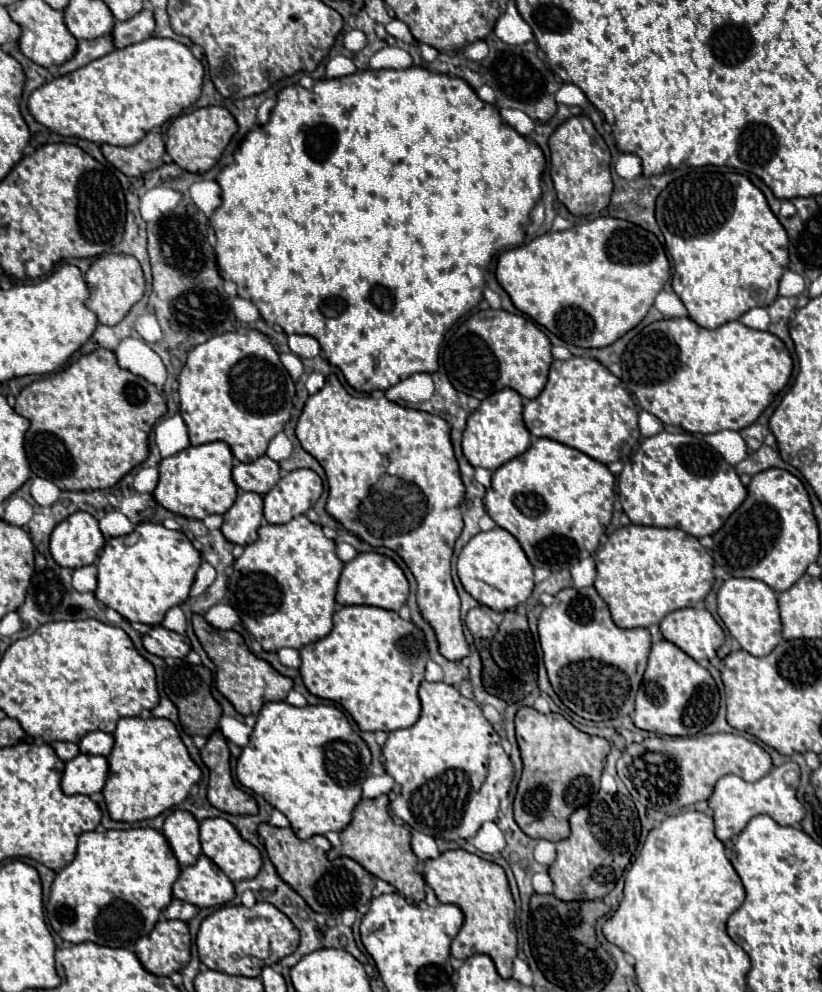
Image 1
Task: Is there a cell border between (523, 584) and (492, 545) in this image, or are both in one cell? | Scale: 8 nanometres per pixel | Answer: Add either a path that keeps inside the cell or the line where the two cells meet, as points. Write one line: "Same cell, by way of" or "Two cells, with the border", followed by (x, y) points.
Same cell, by way of (510, 581)

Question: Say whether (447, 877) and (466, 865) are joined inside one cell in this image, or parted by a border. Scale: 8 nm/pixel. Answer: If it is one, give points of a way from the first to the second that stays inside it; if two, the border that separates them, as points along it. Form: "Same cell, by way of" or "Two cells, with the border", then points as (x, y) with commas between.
Same cell, by way of (454, 870)

